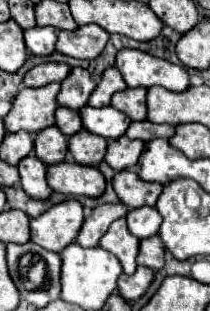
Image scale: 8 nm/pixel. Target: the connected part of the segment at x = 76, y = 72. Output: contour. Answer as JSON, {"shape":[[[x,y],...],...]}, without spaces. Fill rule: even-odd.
{"shape":[[[73,68],[71,74],[61,82],[61,92],[57,96],[57,102],[59,102],[59,106],[79,110],[81,106],[87,104],[95,86],[97,84],[93,82],[93,78],[87,70]]]}

